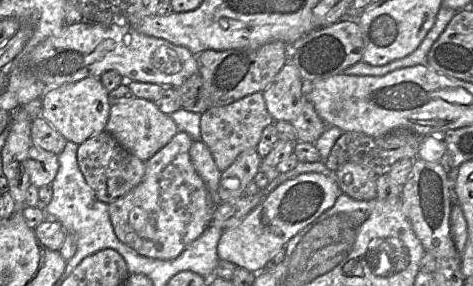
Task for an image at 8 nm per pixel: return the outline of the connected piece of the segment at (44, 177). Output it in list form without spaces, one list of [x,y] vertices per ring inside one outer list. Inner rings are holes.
[[[31,146],[26,160],[30,183],[37,188],[51,185],[58,172],[58,155]]]

